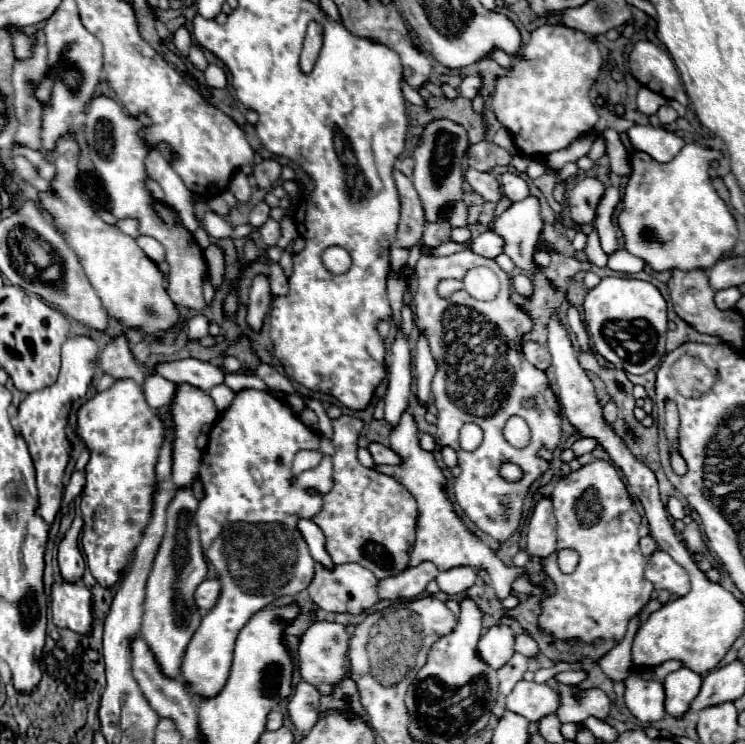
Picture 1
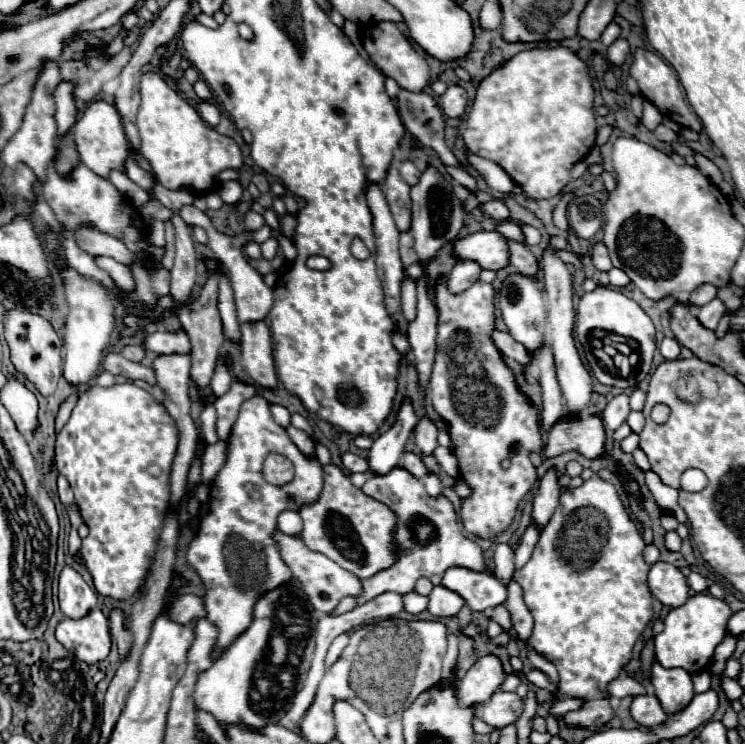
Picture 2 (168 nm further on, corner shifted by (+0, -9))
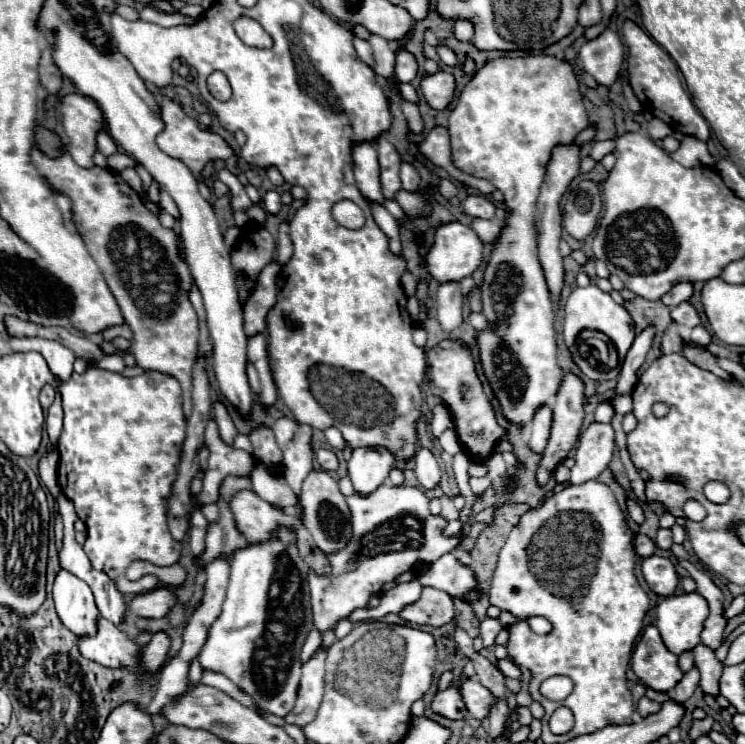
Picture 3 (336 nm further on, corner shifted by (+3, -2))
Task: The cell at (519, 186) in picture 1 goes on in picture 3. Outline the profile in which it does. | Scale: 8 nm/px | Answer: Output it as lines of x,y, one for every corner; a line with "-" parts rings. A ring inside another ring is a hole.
481,194
467,196
467,200
463,202
463,210
473,218
495,218
495,204

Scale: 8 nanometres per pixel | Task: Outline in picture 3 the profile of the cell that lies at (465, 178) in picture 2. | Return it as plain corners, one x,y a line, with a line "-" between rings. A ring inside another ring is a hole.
401,100
401,108
403,108
403,114
405,114
405,118
407,118
409,130
411,130
413,134
421,134
423,128
425,128
425,122
423,122
423,118
421,118
419,108
417,108
415,104
411,104
411,102
405,102
405,100

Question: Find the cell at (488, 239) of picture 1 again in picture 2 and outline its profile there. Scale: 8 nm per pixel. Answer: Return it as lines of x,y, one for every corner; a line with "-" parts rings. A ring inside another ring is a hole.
474,261
456,263
454,269
452,269
450,275
448,275
446,287
448,287
450,293
458,295
458,293
466,291
472,283
476,283
476,281
478,281
478,275
480,275
480,267
478,267

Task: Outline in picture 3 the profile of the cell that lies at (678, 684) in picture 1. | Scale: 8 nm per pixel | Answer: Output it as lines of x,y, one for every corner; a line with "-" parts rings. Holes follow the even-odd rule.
653,624
643,632
633,652
631,668
645,686
657,692
671,692
683,678
677,656
665,648
659,630

